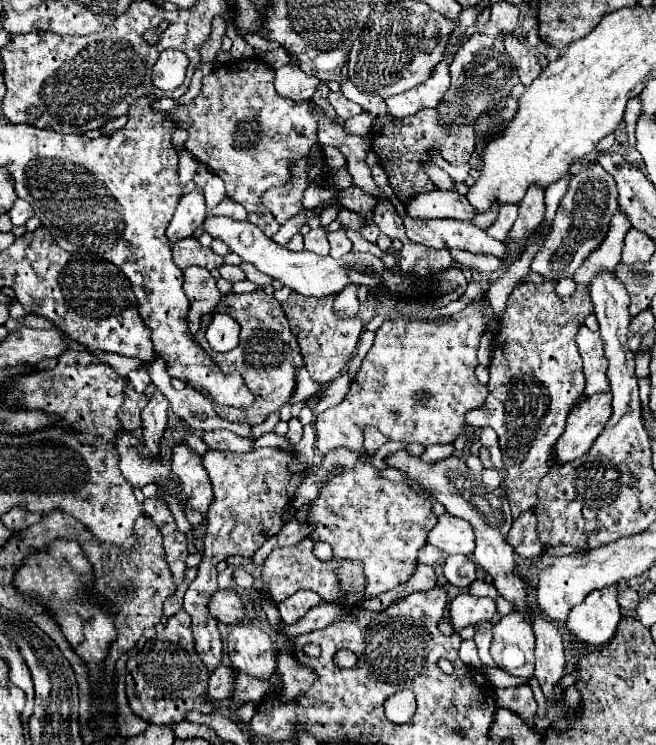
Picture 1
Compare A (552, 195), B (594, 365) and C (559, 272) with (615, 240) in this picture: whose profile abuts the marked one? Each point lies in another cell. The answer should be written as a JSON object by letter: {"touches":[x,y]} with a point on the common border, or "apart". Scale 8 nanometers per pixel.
{"A":"apart","B":{"touches":[581,358]},"C":{"touches":[598,245]}}

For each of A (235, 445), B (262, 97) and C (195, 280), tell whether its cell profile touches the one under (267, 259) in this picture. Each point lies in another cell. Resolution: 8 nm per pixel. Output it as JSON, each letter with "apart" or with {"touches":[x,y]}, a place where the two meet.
{"A":"apart","B":{"touches":[258,226]},"C":"apart"}

